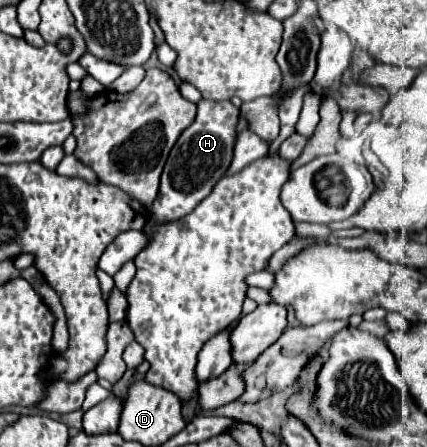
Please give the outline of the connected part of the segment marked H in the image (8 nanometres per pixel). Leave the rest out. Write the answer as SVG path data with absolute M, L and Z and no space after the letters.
M199 100L197 116L189 128L183 130L179 140L169 152L167 164L161 174L161 190L149 210L149 214L159 222L179 220L187 216L225 176L225 170L233 158L235 144L235 124L239 110L229 100Z

